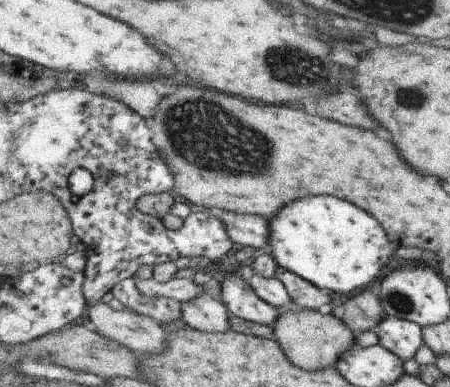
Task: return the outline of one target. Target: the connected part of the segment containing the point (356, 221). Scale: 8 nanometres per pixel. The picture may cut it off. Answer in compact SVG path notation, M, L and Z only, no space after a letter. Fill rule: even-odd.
M316 196L316 198L308 198L308 200L304 198L300 202L292 202L292 206L279 210L279 214L270 219L270 222L272 254L280 267L298 274L318 289L338 293L347 298L352 298L375 283L380 284L380 280L384 278L386 266L390 264L394 254L390 246L392 242L384 226L362 208L346 200L340 200L336 196Z

